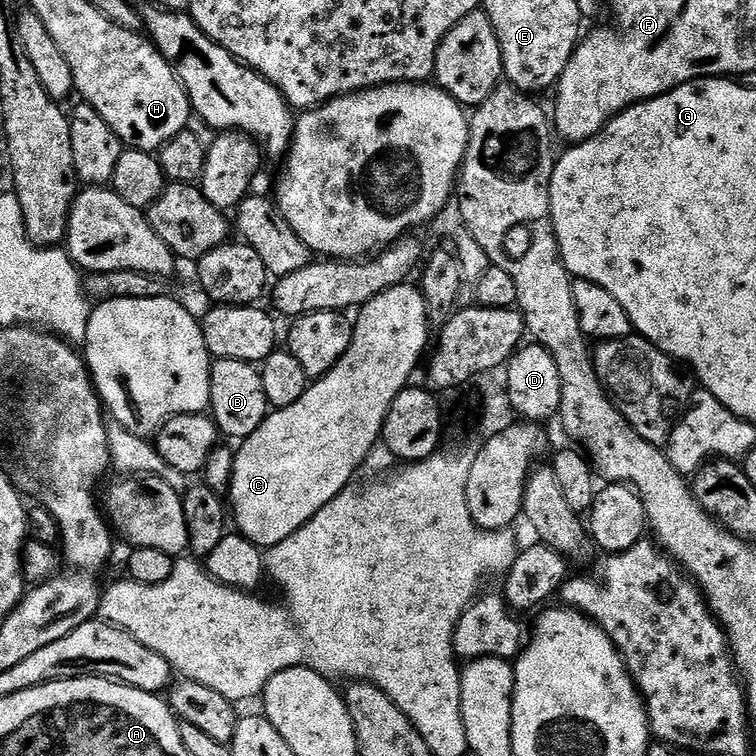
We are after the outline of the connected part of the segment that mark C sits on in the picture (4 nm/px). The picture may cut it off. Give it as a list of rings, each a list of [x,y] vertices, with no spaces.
[[[405,282],[394,286],[390,290],[378,294],[378,298],[374,298],[369,304],[359,309],[357,316],[360,317],[355,317],[352,341],[344,357],[326,375],[313,379],[307,385],[302,396],[298,398],[298,402],[285,404],[269,411],[268,416],[262,422],[262,426],[258,426],[258,430],[254,430],[254,434],[246,437],[239,447],[235,449],[230,483],[230,495],[232,494],[230,512],[233,517],[236,515],[235,531],[243,536],[245,540],[249,540],[251,544],[256,545],[257,548],[261,550],[273,548],[275,544],[282,542],[282,538],[290,538],[290,534],[294,534],[307,520],[314,518],[314,514],[318,514],[318,510],[322,510],[322,506],[326,506],[326,502],[330,502],[330,498],[334,498],[346,485],[353,483],[355,476],[352,475],[359,470],[360,463],[371,454],[376,440],[378,444],[381,439],[386,414],[390,410],[394,398],[398,398],[398,394],[409,387],[410,381],[408,379],[411,378],[412,371],[415,370],[416,363],[419,362],[420,355],[423,354],[424,347],[428,344],[428,320],[430,321],[428,304],[424,301],[424,294],[419,287],[412,285],[411,288],[410,285],[411,283]]]

